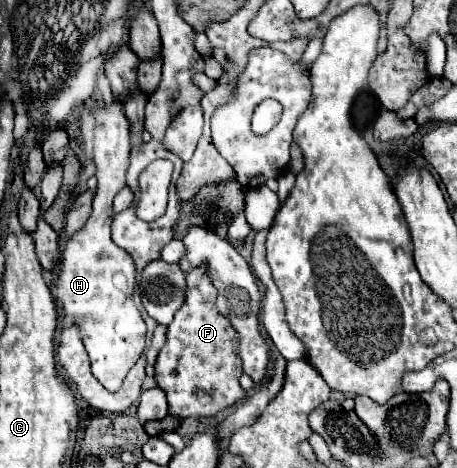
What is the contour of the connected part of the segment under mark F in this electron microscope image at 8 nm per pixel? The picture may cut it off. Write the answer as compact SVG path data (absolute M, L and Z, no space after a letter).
M205 267L187 273L185 303L167 327L167 341L155 361L155 381L165 389L169 415L173 417L213 417L225 407L245 397L239 385L241 359L237 359L237 333L215 309L217 289L211 285Z

